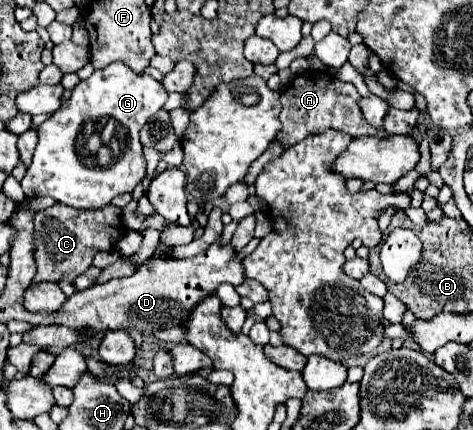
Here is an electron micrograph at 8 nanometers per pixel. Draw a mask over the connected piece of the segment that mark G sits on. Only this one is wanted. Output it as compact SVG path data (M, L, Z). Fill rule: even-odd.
M115 61L105 69L93 71L93 75L85 81L79 81L71 91L71 97L63 103L55 115L43 121L37 127L39 143L33 155L31 169L27 169L21 187L27 197L33 195L49 195L59 203L65 203L77 211L101 209L113 201L113 197L133 191L133 187L145 177L145 157L143 145L139 141L141 127L153 117L167 101L169 93L163 83L145 75L127 69L123 63Z

